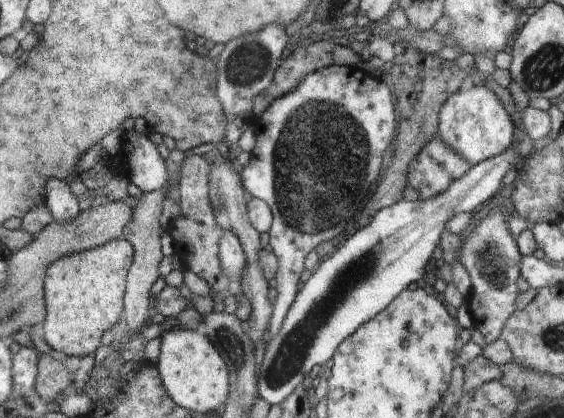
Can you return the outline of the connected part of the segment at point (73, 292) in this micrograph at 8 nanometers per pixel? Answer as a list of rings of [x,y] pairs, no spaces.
[[[122,238],[111,240],[96,248],[67,254],[48,267],[44,282],[47,310],[42,327],[45,341],[52,349],[79,358],[93,355],[99,349],[101,335],[123,313],[125,277],[134,262],[131,244]]]

